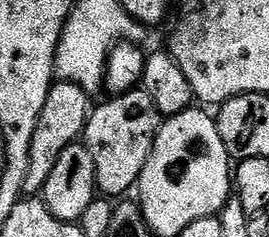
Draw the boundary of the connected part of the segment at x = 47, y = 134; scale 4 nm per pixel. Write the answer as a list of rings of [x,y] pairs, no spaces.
[[[58,80],[47,91],[47,103],[43,103],[43,111],[39,111],[39,119],[35,123],[35,135],[31,135],[29,148],[29,162],[27,175],[23,186],[24,192],[37,195],[42,192],[51,179],[51,170],[55,163],[59,163],[59,155],[67,151],[84,134],[85,125],[89,121],[91,112],[90,94],[83,91],[83,87],[75,87],[75,83]]]

